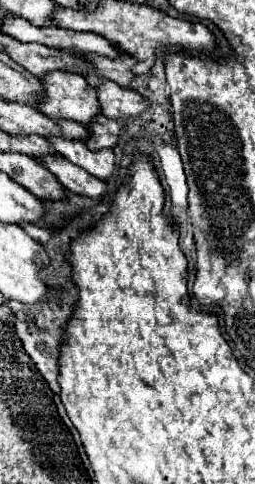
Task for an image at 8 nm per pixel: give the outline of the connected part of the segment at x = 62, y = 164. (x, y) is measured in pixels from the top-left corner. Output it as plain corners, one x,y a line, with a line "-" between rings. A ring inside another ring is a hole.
45,159
45,167
59,179
59,183
77,193
77,195
85,195
85,197
99,197
105,193
107,185
101,179
95,179
93,175
89,175
85,169
77,167
75,163
67,161
67,159

